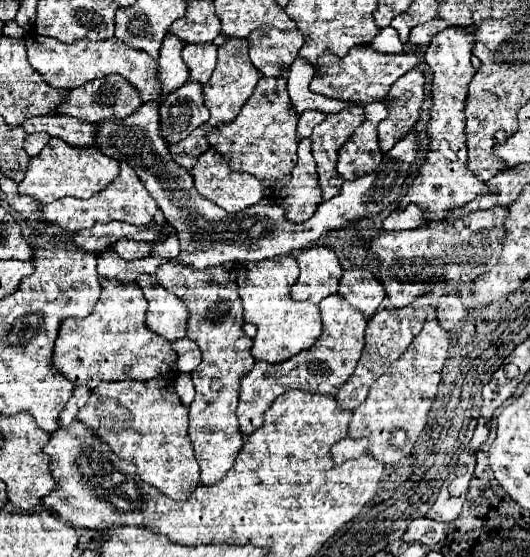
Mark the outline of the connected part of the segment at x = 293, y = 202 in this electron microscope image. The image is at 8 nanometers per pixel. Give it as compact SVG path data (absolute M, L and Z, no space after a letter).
M305 138L299 142L297 148L297 164L291 172L291 180L281 192L281 198L277 200L279 206L285 210L285 218L289 222L305 222L309 220L317 204L321 200L321 188L317 182L317 164L311 154L311 140Z

